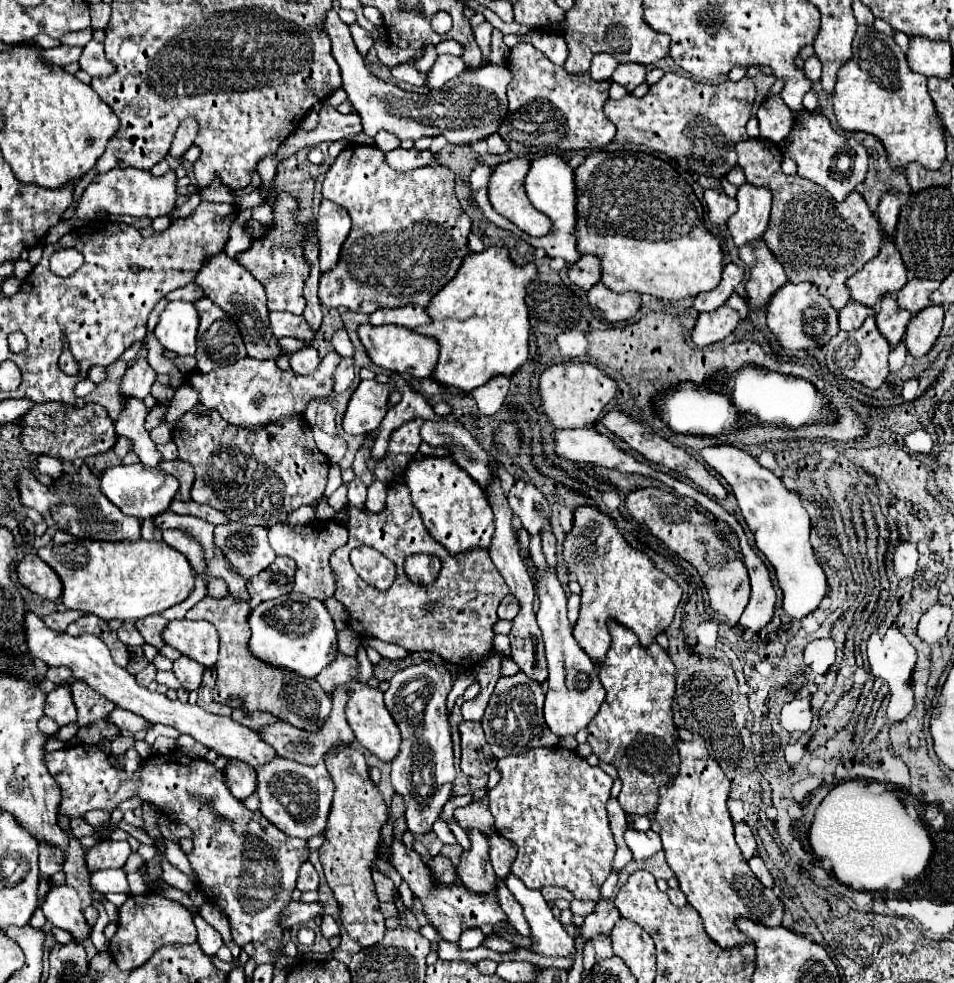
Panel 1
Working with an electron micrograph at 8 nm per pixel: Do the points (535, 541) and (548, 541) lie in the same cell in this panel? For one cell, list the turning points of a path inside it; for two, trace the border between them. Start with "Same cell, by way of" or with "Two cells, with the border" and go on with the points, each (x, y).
Two cells, with the border (541, 535), (542, 552), (544, 552), (546, 562), (548, 562), (548, 566), (550, 566), (549, 570)

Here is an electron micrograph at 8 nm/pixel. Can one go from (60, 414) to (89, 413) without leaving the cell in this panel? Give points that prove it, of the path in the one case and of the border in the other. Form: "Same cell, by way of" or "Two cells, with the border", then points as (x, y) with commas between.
Same cell, by way of (74, 411)

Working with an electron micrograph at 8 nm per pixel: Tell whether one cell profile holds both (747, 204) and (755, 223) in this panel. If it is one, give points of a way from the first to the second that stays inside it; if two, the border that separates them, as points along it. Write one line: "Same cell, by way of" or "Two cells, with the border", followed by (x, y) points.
Same cell, by way of (750, 214)

